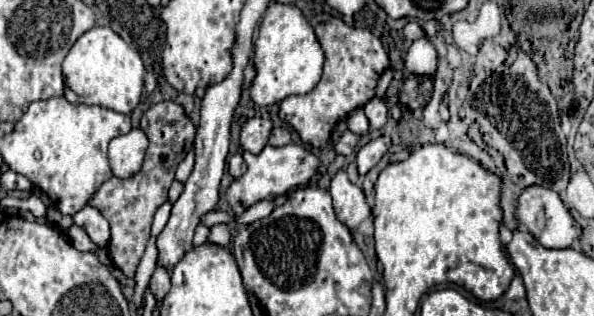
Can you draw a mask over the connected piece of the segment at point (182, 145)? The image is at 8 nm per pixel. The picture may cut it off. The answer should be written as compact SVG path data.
M163 101L149 107L147 113L141 117L141 129L149 140L145 163L141 171L129 179L111 177L89 199L89 205L99 209L101 215L111 225L111 239L107 245L107 253L113 265L121 269L127 277L135 275L135 269L139 265L139 259L151 235L153 215L167 201L169 187L175 181L177 165L193 147L193 139L195 139L193 123L187 119L183 109L173 101Z

